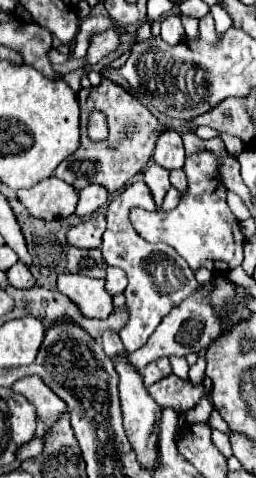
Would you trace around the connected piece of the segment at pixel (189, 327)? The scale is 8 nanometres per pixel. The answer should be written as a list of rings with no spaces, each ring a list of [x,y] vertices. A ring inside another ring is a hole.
[[[217,277],[217,287],[213,287],[213,295],[215,295],[215,309],[213,305],[209,305],[207,301],[207,295],[209,295],[211,287],[203,287],[195,293],[195,297],[189,297],[189,301],[183,301],[177,309],[173,309],[173,313],[169,313],[169,317],[165,317],[165,321],[161,321],[161,325],[157,327],[157,333],[153,333],[153,337],[149,337],[149,341],[127,355],[127,361],[137,369],[141,371],[143,367],[147,367],[149,363],[161,359],[161,357],[171,357],[171,355],[177,355],[177,357],[185,357],[187,353],[195,351],[199,355],[205,353],[205,349],[211,345],[213,339],[217,339],[221,333],[223,333],[223,323],[225,319],[219,319],[217,317],[217,311],[225,309],[225,301],[227,297],[233,295],[233,285],[223,279],[223,277]]]

